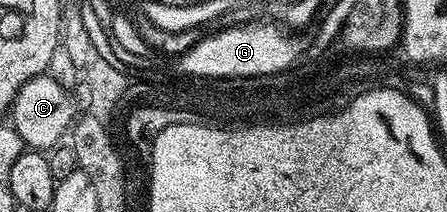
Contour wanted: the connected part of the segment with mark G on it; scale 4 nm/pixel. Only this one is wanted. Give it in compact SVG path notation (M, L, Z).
M273 23L234 30L218 39L204 35L192 48L181 54L181 69L187 76L224 79L231 77L263 77L290 67L298 53L297 36L286 35Z

